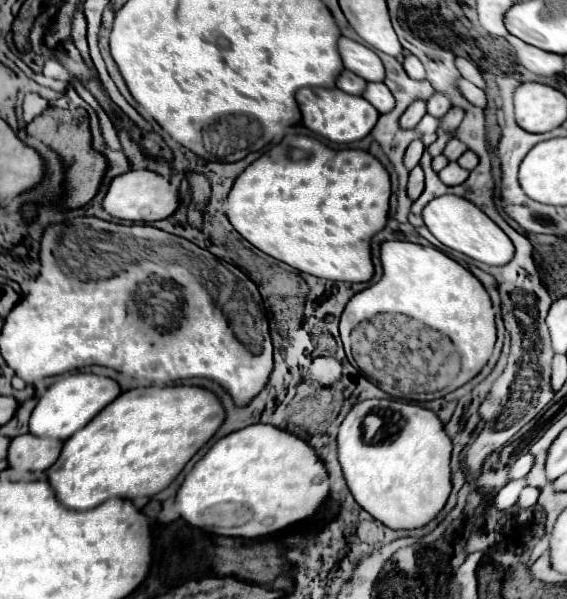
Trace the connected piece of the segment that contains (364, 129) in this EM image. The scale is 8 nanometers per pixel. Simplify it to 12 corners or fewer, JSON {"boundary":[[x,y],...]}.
{"boundary":[[341,89],[297,91],[303,125],[333,143],[367,137],[379,119]]}

